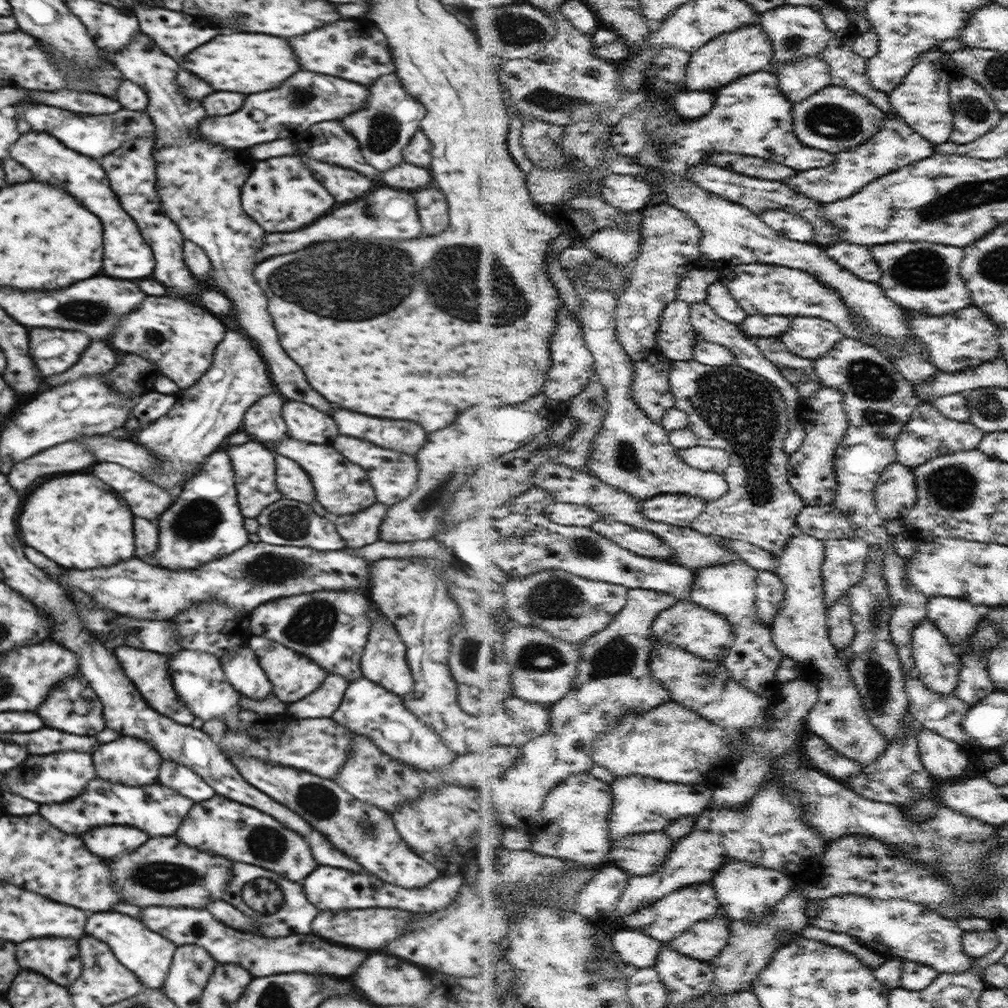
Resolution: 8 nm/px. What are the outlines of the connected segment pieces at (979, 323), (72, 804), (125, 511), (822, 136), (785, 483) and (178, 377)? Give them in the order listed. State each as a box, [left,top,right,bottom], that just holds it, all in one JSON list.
[[907,304,1000,372],[38,779,194,836],[18,474,134,568],[795,84,887,154],[671,359,807,553],[112,296,224,388]]

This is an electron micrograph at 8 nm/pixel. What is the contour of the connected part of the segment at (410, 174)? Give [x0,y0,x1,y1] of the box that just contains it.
[382,161,433,190]

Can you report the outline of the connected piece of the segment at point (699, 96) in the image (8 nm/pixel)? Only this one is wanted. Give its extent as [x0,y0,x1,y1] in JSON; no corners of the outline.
[672,90,720,119]

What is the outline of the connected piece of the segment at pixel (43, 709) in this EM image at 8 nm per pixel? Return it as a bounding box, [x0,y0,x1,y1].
[36,674,107,736]

